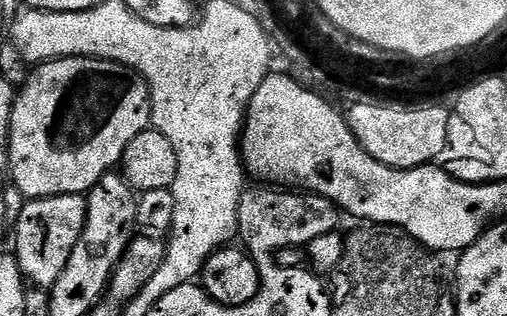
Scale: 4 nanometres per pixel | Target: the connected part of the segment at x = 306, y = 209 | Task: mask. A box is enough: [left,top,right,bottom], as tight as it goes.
[238,185,342,253]

